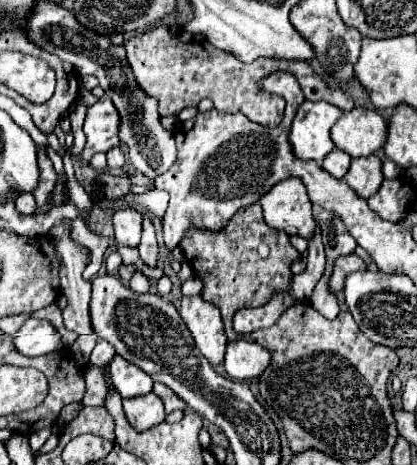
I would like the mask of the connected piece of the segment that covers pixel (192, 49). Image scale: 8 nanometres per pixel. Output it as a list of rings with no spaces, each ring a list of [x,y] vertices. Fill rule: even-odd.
[[[165,24],[129,38],[125,42],[125,50],[141,90],[159,100],[161,116],[175,116],[183,108],[197,106],[203,98],[211,98],[219,112],[243,112],[253,122],[273,128],[283,118],[283,98],[261,90],[259,80],[277,70],[291,72],[299,80],[305,100],[325,100],[345,112],[353,110],[355,106],[353,98],[345,90],[329,88],[329,84],[319,74],[315,74],[307,62],[259,58],[253,64],[243,64],[233,58],[233,54],[211,46],[211,42],[203,34],[189,34],[187,30],[173,34]]]

